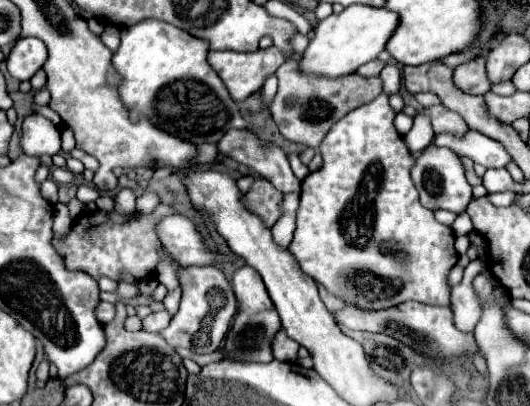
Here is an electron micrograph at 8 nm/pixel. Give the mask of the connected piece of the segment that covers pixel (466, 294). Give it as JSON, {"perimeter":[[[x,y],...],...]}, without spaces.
{"perimeter":[[[474,260],[466,266],[464,270],[464,278],[462,282],[452,288],[452,310],[454,310],[454,322],[460,330],[464,332],[470,332],[474,330],[476,322],[480,320],[480,314],[482,314],[482,304],[472,288],[472,280],[482,272],[482,262],[480,260]]]}

